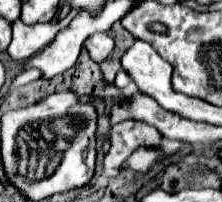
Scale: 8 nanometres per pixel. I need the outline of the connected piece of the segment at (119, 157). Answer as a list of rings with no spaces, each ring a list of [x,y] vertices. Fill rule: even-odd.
[[[122,122],[116,124],[110,138],[110,150],[104,158],[104,168],[122,168],[126,158],[138,146],[160,146],[160,132],[144,122]]]

